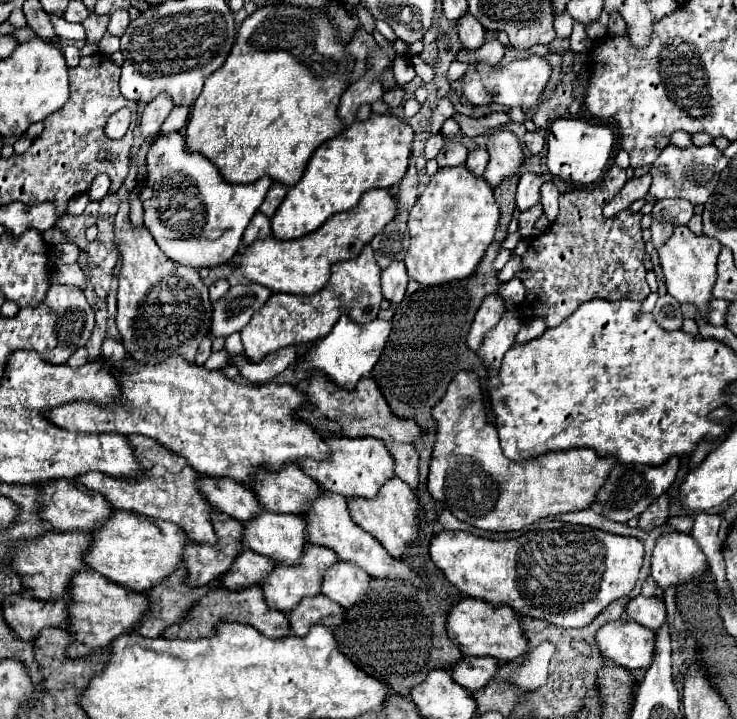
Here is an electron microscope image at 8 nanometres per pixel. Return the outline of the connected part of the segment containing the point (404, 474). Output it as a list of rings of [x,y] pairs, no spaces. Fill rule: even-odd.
[[[387,443],[387,449],[397,461],[397,477],[417,491],[419,485],[419,455],[411,443]]]

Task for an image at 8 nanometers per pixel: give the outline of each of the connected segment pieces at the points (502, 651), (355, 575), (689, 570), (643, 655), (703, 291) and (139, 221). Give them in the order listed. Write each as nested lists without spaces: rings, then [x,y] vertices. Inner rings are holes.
[[[467,597],[451,607],[447,633],[467,657],[495,657],[499,661],[515,661],[529,649],[529,639],[521,627],[521,617],[511,607],[491,605],[481,599]]]
[[[337,561],[325,573],[321,593],[327,595],[331,601],[339,603],[341,607],[349,609],[361,603],[365,595],[369,595],[367,593],[367,573],[347,561]]]
[[[663,533],[651,557],[651,577],[667,591],[689,579],[701,581],[707,573],[707,557],[687,533]]]
[[[633,621],[607,623],[597,633],[601,653],[629,671],[645,671],[655,657],[657,633]]]
[[[677,227],[671,239],[659,249],[661,269],[667,281],[667,293],[675,297],[681,305],[695,305],[699,317],[709,323],[707,311],[713,297],[713,283],[717,281],[717,255],[721,251],[721,243],[717,239],[695,235],[689,227]]]
[[[135,199],[135,201],[131,203],[129,219],[131,219],[131,225],[133,225],[133,227],[141,227],[141,225],[143,225],[143,205],[141,205],[139,199]]]

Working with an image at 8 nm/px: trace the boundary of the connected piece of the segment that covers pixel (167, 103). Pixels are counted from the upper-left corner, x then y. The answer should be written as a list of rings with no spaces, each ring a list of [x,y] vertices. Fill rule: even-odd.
[[[169,95],[155,97],[141,113],[139,135],[141,137],[155,137],[159,133],[159,127],[163,125],[167,115],[171,113],[171,109],[173,109],[173,101],[169,99]]]

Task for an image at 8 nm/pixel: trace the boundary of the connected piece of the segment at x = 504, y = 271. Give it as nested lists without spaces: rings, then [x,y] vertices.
[[[518,255],[512,256],[509,262],[499,271],[499,281],[501,281],[501,283],[506,283],[513,277],[516,277],[520,267],[521,257]]]

